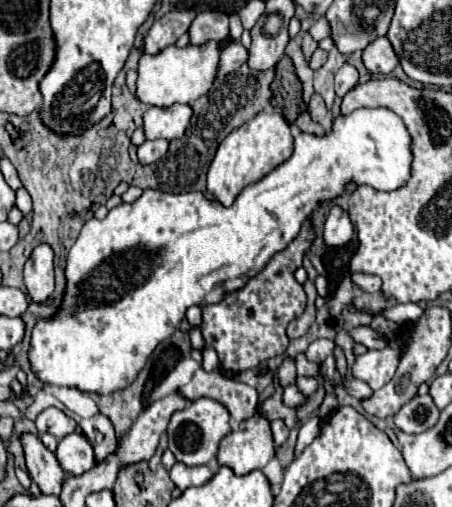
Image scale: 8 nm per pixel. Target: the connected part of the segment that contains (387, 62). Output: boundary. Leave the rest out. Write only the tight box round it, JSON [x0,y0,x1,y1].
[363,37,399,75]

